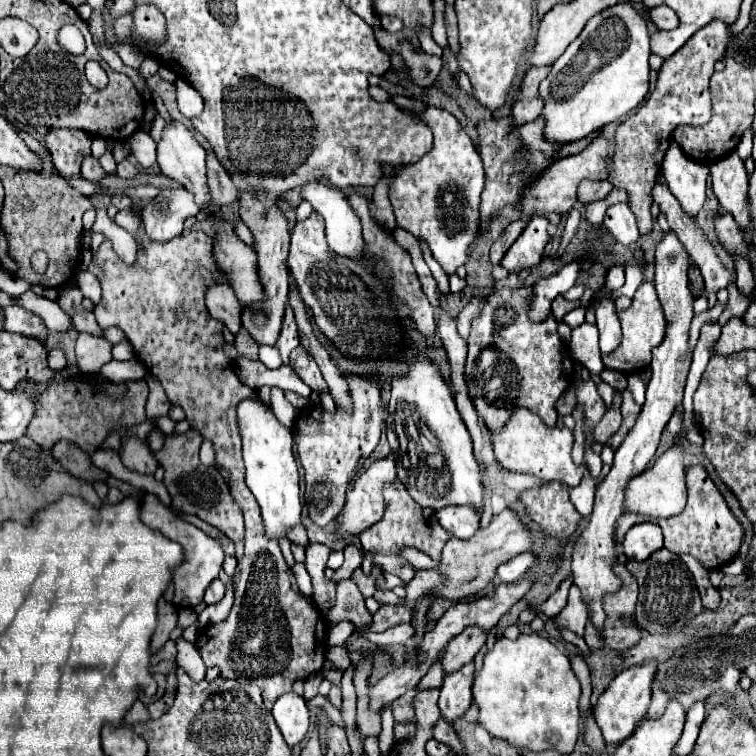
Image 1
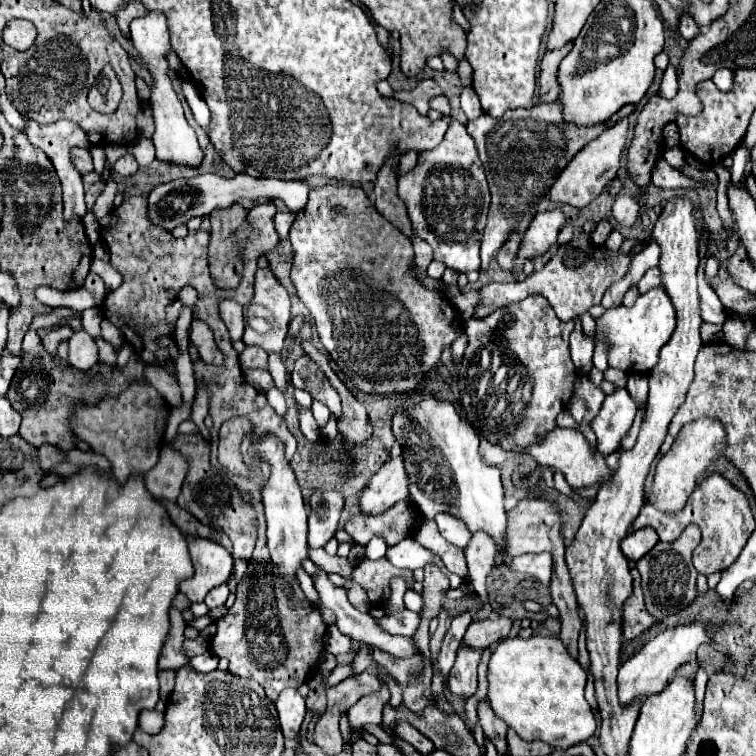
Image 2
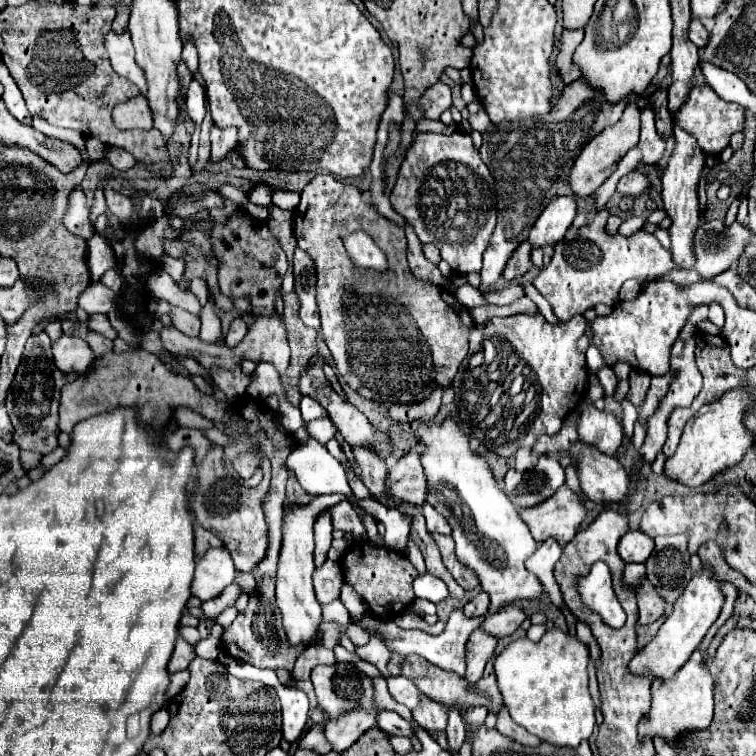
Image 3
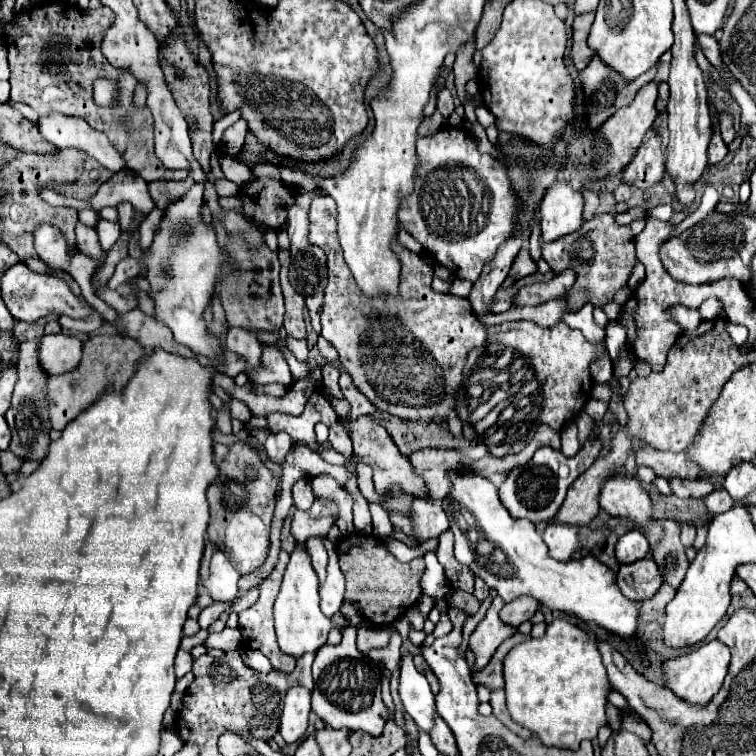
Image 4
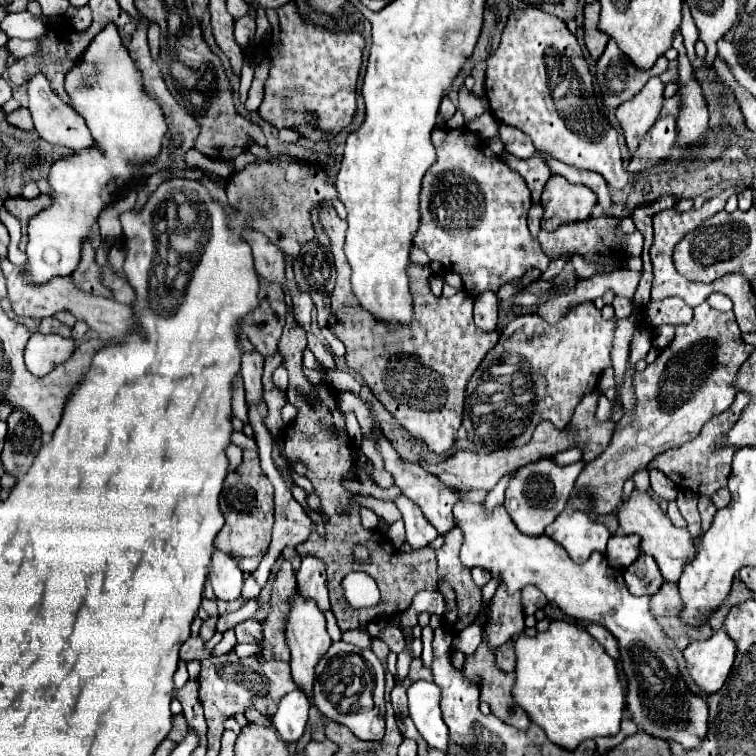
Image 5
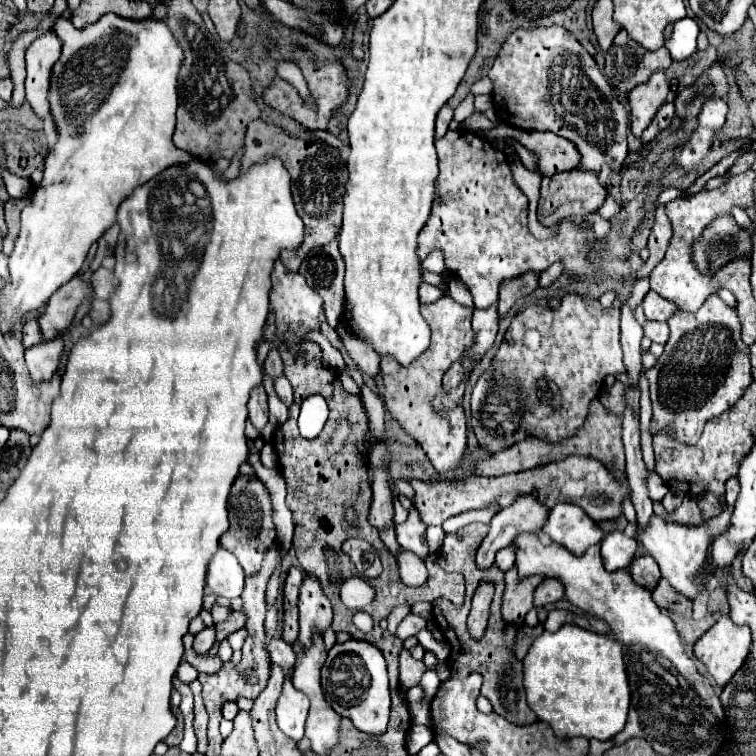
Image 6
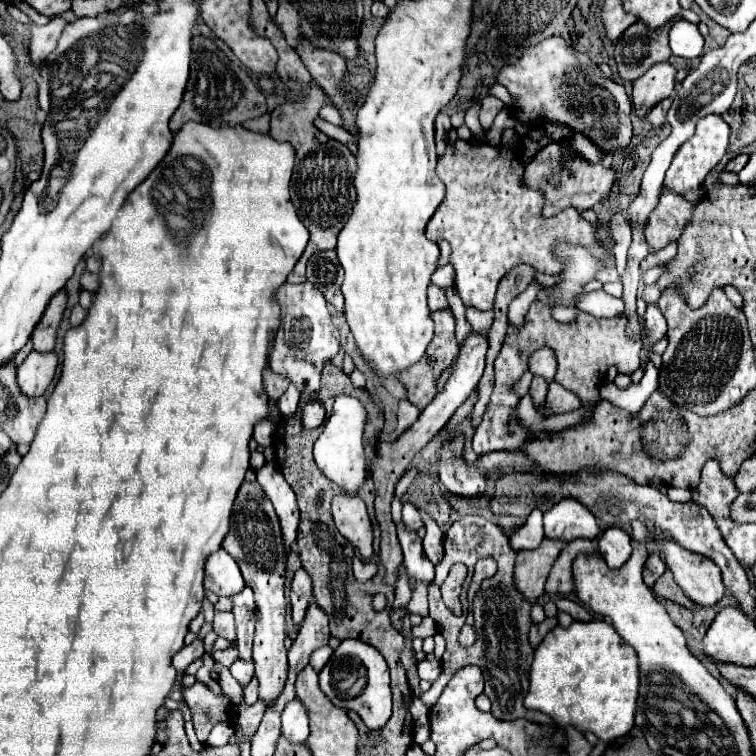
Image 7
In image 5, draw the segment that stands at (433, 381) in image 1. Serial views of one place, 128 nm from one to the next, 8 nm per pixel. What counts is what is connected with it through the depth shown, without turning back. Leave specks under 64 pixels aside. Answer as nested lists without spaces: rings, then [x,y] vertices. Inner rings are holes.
[[[460,500],[454,506],[454,516],[464,532],[462,564],[468,568],[490,568],[492,574],[500,572],[510,594],[522,590],[526,584],[534,584],[568,616],[584,622],[600,622],[614,634],[626,676],[626,706],[630,720],[640,730],[664,742],[678,742],[684,750],[694,750],[704,742],[708,734],[708,702],[686,688],[678,662],[668,648],[668,636],[650,612],[650,596],[632,596],[622,576],[610,576],[610,566],[604,564],[600,552],[592,552],[584,564],[576,564],[552,538],[524,536],[504,506],[486,514],[482,504]]]

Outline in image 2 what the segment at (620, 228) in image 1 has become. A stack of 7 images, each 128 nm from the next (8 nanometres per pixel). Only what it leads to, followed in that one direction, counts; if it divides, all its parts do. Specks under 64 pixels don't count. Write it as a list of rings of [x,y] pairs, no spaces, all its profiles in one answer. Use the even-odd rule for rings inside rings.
[[[616,196],[616,202],[612,206],[612,212],[614,212],[616,220],[626,228],[630,228],[636,222],[638,210],[640,210],[638,202],[632,200],[630,196]]]

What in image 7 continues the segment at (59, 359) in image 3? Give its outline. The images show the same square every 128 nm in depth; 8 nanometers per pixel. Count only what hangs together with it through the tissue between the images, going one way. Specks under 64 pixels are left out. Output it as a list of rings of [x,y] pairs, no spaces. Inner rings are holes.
[[[30,352],[28,358],[16,370],[20,392],[24,392],[24,396],[28,398],[42,396],[54,378],[56,364],[58,364],[58,358],[54,352],[48,352],[48,354]]]

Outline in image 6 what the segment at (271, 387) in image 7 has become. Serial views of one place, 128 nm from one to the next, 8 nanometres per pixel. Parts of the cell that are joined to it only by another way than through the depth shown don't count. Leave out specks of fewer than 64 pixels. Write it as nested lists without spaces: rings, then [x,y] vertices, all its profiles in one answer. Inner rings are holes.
[[[272,348],[272,350],[268,352],[268,358],[264,360],[264,370],[266,370],[266,374],[268,374],[272,380],[284,376],[284,362],[282,362],[282,358],[280,358],[280,354],[278,354],[276,348]]]

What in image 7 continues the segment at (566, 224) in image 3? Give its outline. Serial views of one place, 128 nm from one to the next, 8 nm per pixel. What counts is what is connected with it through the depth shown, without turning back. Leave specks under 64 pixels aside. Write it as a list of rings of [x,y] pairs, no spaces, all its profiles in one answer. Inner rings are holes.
[[[552,142],[546,148],[542,148],[528,164],[524,172],[524,182],[530,188],[536,188],[544,194],[546,204],[544,204],[544,216],[556,216],[560,210],[574,206],[578,210],[586,210],[596,206],[612,188],[616,180],[616,170],[612,166],[604,164],[592,164],[580,154],[572,150],[564,150],[562,142]]]

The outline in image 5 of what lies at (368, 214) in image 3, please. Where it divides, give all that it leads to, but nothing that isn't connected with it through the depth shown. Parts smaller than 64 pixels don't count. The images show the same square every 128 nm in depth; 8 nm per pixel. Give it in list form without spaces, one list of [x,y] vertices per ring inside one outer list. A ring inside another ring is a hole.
[[[320,208],[320,222],[330,236],[336,286],[332,292],[332,316],[328,328],[346,346],[346,364],[358,370],[374,392],[376,400],[406,428],[416,440],[424,442],[434,454],[444,456],[454,448],[456,432],[462,426],[464,396],[470,376],[476,372],[488,350],[498,342],[498,332],[482,332],[474,326],[474,298],[462,290],[452,298],[436,298],[430,292],[430,266],[410,264],[410,292],[414,300],[414,322],[398,332],[388,332],[374,316],[370,316],[356,300],[350,288],[350,266],[344,256],[346,220],[338,218],[334,208]]]

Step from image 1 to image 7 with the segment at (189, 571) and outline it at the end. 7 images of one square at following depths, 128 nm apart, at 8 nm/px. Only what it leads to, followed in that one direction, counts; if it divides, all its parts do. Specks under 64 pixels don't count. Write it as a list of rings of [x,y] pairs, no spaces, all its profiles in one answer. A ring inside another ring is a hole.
[[[224,548],[208,556],[204,588],[216,596],[234,596],[244,588],[244,578],[236,560]]]

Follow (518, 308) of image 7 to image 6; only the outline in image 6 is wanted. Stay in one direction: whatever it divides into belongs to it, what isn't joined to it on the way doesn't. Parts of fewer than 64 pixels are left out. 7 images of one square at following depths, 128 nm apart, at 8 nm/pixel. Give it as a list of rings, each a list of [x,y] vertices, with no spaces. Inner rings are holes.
[[[557,262],[540,274],[539,287],[548,287],[563,273],[562,263]]]

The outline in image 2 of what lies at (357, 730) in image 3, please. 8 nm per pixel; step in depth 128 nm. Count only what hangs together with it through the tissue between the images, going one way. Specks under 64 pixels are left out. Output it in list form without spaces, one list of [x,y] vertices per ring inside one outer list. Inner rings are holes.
[[[382,686],[380,692],[374,692],[370,696],[360,698],[346,714],[350,728],[356,730],[356,728],[362,728],[366,724],[376,724],[376,726],[382,724],[382,708],[388,702],[388,698],[390,698],[390,694],[388,694],[386,686]]]

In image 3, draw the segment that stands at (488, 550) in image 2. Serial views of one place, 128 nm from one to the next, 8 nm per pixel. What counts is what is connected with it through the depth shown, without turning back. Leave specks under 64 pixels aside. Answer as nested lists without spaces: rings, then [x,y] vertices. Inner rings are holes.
[[[456,608],[456,610],[452,610],[452,614],[450,614],[450,620],[448,620],[448,624],[446,624],[446,630],[444,630],[442,634],[438,634],[438,636],[426,634],[426,632],[422,632],[422,630],[402,630],[402,628],[398,628],[392,620],[380,622],[380,620],[376,620],[374,616],[370,616],[368,612],[366,612],[364,618],[362,618],[360,622],[356,622],[356,624],[360,624],[360,626],[362,626],[364,630],[368,630],[368,632],[378,632],[378,634],[384,638],[386,646],[388,646],[390,650],[394,650],[394,652],[400,652],[400,654],[404,654],[404,656],[408,656],[408,654],[418,654],[418,656],[426,658],[428,662],[436,664],[438,668],[442,668],[442,670],[446,670],[446,672],[456,672],[458,676],[464,676],[464,668],[466,668],[464,656],[466,656],[468,636],[484,622],[484,619],[484,616],[468,618],[468,616],[464,616],[464,612],[462,612],[460,608]]]

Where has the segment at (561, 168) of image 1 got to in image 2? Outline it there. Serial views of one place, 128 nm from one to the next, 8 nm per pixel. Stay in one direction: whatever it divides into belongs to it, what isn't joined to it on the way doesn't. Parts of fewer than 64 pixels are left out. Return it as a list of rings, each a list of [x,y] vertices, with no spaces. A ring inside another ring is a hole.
[[[622,118],[618,124],[608,128],[606,132],[602,132],[596,140],[586,144],[572,158],[572,162],[564,168],[564,172],[556,178],[556,182],[554,182],[552,190],[550,190],[550,200],[556,202],[556,204],[570,204],[570,206],[576,206],[576,208],[584,208],[594,198],[598,198],[598,194],[618,174],[620,160],[622,160],[622,154],[624,154],[624,148],[626,148],[626,140],[628,140],[628,128],[630,128],[628,118]]]

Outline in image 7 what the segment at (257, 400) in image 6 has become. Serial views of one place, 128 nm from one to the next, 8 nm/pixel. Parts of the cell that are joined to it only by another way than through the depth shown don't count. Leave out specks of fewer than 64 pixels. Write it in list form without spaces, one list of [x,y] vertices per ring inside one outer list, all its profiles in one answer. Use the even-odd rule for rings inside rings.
[[[268,420],[258,422],[258,424],[256,424],[256,428],[254,428],[254,440],[258,442],[258,446],[268,446],[268,444],[272,444],[274,430],[276,430],[276,426],[274,426],[274,424],[270,424]]]

